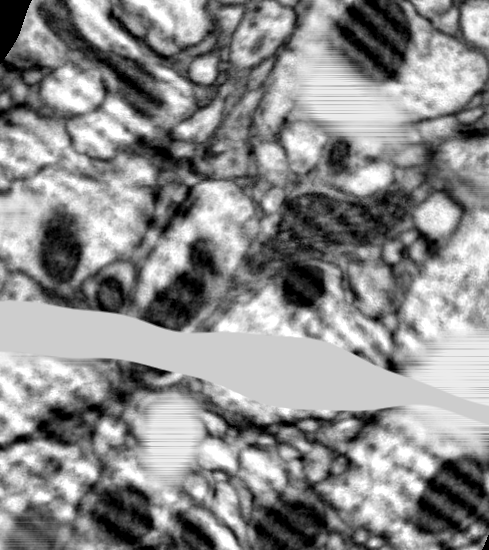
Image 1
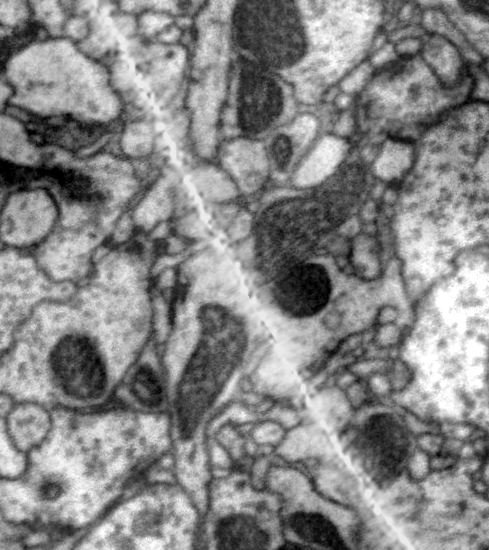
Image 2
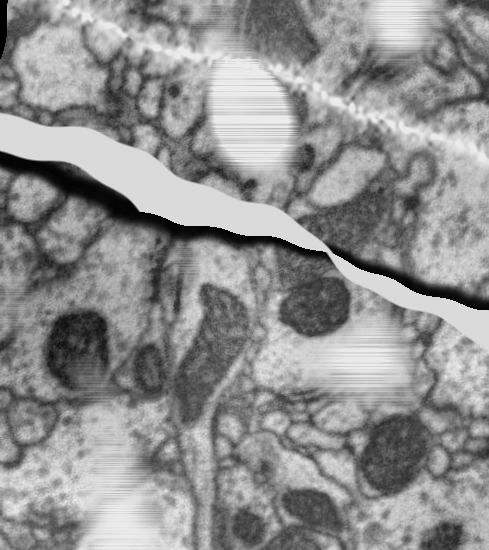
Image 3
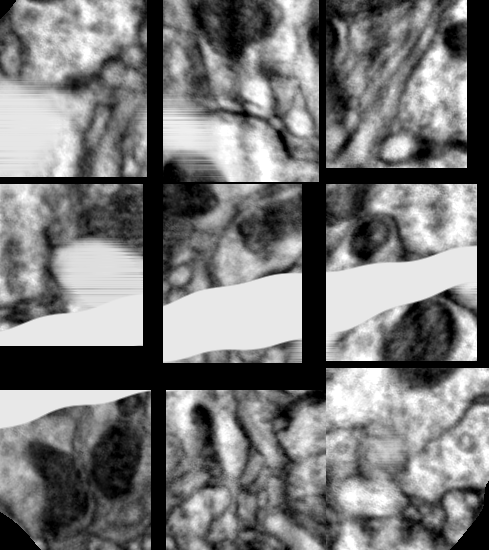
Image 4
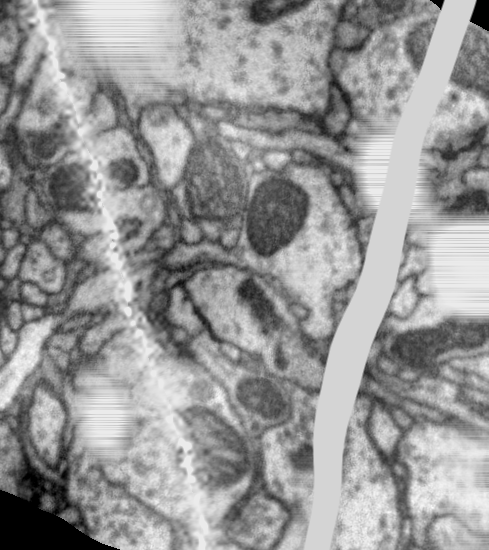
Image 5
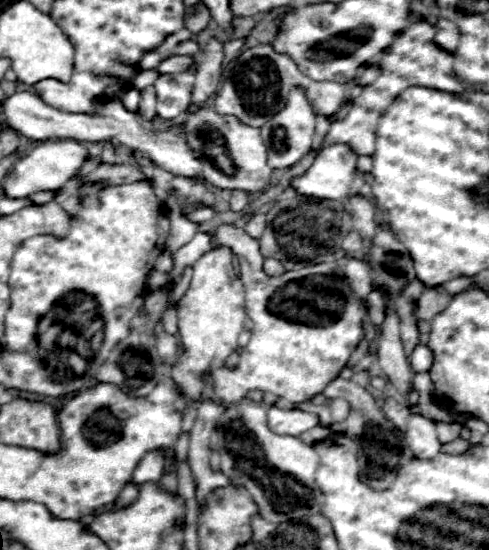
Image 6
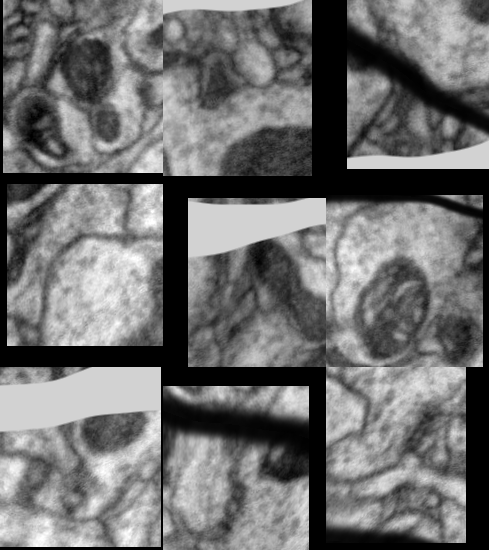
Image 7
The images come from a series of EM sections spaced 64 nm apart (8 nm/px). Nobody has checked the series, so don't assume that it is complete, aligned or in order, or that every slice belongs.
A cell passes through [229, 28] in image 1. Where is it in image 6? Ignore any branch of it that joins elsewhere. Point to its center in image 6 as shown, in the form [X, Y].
[147, 109]

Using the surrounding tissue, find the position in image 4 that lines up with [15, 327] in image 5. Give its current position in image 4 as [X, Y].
[252, 535]

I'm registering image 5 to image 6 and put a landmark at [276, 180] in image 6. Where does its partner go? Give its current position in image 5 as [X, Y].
[157, 191]

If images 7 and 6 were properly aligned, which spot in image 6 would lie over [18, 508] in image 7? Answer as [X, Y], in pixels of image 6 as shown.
[11, 494]

